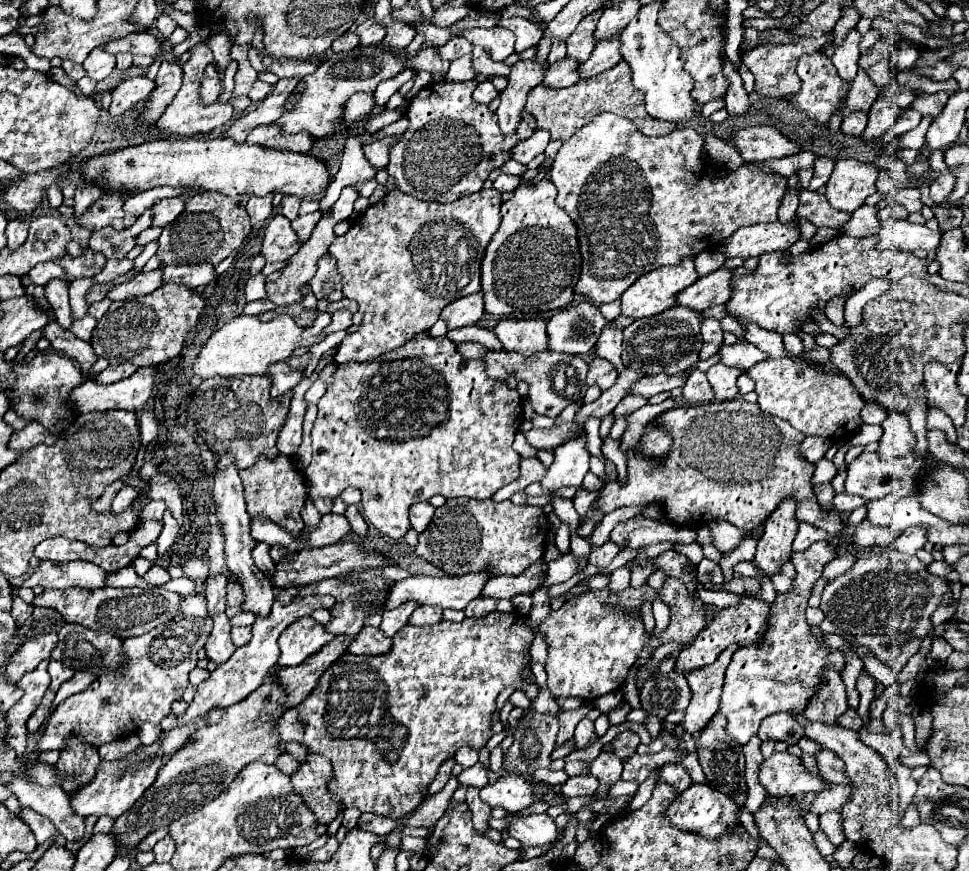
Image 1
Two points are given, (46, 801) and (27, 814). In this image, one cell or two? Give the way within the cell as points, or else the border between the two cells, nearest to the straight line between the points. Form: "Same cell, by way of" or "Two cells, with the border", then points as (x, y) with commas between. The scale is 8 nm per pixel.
Two cells, with the border (23, 808), (33, 809), (40, 813), (41, 816), (49, 819), (67, 841)

